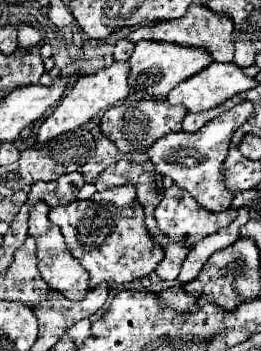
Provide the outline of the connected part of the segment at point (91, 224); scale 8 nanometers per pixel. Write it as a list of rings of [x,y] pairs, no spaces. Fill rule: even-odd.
[[[132,185],[98,191],[86,201],[72,201],[64,207],[50,209],[50,221],[60,227],[70,253],[86,267],[90,273],[90,289],[100,283],[116,289],[124,283],[148,277],[164,253],[146,231],[144,211],[136,201],[136,191]]]

